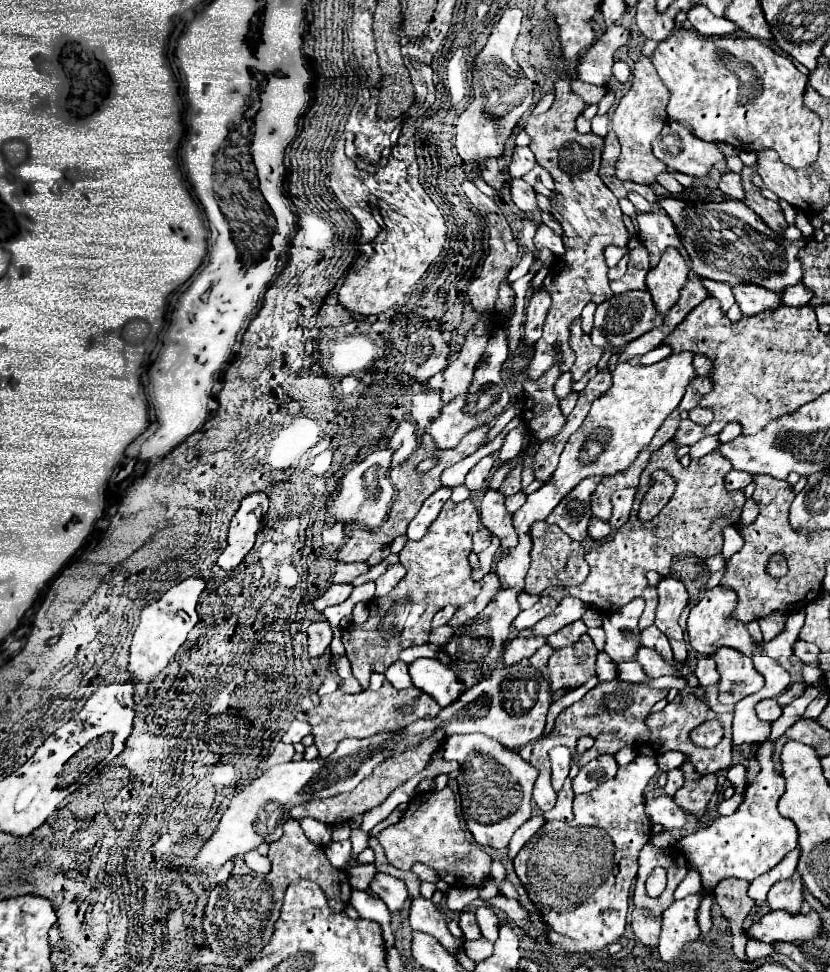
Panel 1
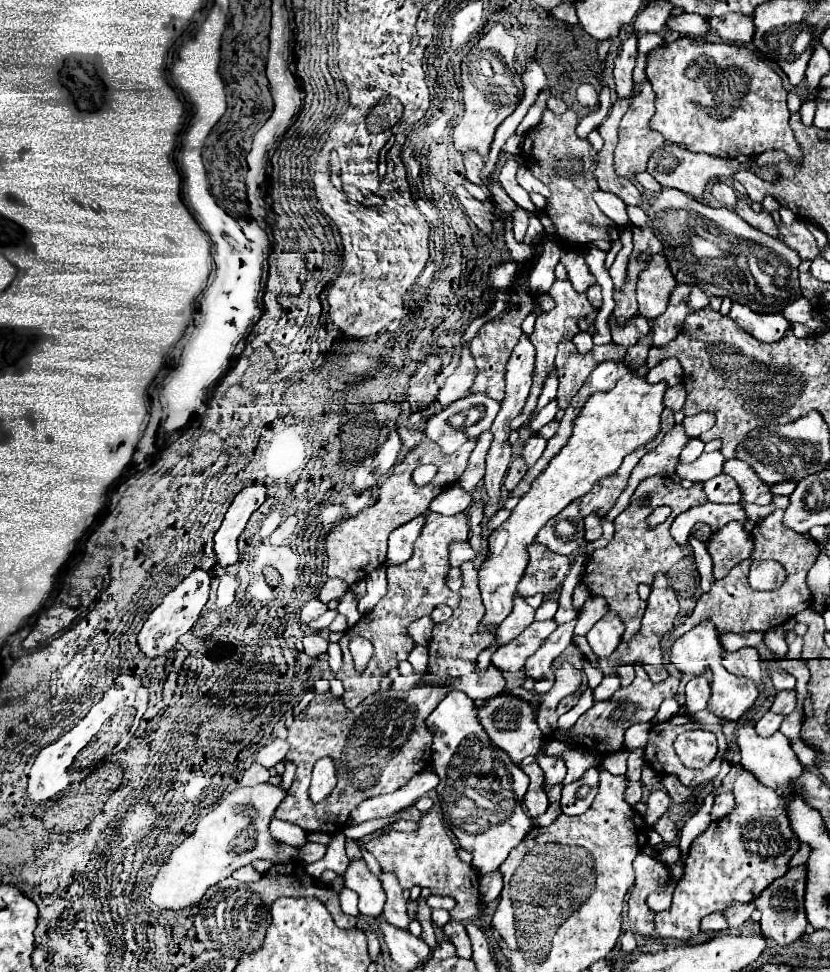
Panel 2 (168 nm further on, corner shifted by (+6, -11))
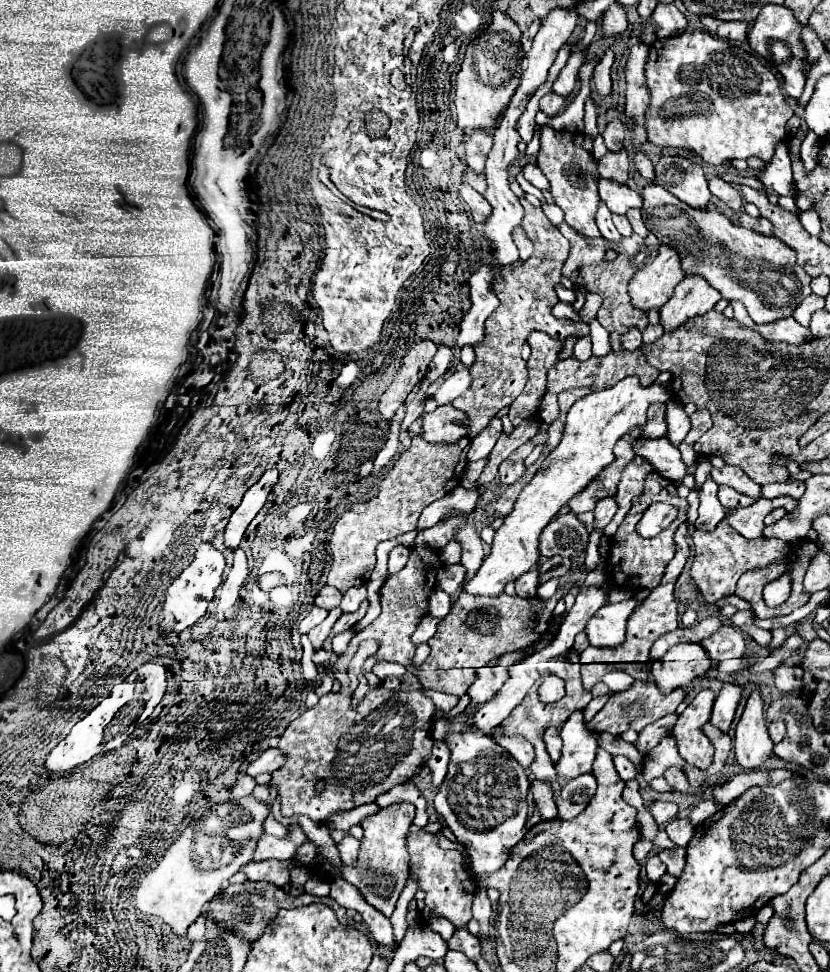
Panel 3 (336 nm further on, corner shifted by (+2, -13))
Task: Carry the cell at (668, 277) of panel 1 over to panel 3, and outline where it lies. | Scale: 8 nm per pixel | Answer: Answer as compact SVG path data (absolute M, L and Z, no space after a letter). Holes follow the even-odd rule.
M661 244L657 258L637 270L637 274L631 278L627 290L631 304L645 312L651 308L661 308L673 296L673 290L683 276L679 254L671 246Z

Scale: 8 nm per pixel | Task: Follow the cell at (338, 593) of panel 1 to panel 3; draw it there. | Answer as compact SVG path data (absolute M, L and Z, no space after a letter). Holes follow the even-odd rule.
M315 606L315 608L301 620L301 624L299 624L299 632L301 632L301 634L307 634L307 632L309 632L313 626L317 626L325 616L327 616L327 612Z

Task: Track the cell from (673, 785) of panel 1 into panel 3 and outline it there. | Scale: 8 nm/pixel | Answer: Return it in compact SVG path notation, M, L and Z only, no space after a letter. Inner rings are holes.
M653 802L649 806L649 810L659 826L667 824L669 820L673 820L677 816L677 804L671 804L671 802Z

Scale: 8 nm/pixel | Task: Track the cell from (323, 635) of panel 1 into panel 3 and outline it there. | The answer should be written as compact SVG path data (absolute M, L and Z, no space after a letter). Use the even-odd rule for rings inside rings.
M340 607L333 608L333 610L329 611L329 616L327 616L321 624L317 624L315 628L311 628L311 630L307 632L307 638L311 640L311 644L313 644L315 650L323 648L323 642L325 642L327 636L331 634L331 628L333 628L333 624L337 622L337 618L339 618L341 614L343 614L343 612L341 612Z

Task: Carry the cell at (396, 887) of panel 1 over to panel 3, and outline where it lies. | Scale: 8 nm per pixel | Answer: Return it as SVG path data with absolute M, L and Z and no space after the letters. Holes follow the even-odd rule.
M347 834L339 844L337 844L339 856L345 864L353 864L357 860L357 852L359 852L359 840L353 838L351 834Z

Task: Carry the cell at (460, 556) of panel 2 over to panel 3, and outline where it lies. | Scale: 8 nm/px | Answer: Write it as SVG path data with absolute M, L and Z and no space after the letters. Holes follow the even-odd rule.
M451 540L445 548L441 548L439 558L441 558L443 564L455 564L455 562L459 562L459 558L461 558L461 548L457 546L455 540Z

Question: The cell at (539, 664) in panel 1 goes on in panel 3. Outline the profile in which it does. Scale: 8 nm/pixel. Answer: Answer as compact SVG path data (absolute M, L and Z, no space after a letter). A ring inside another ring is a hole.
M557 728L545 730L545 744L547 744L547 752L549 752L553 764L557 764L557 760L561 756L561 738L559 738L559 730Z

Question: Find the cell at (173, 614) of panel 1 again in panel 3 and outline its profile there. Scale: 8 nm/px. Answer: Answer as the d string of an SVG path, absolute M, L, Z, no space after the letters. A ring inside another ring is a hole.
M201 542L195 550L193 562L171 582L165 604L163 604L163 628L167 632L181 632L187 626L195 624L207 612L207 604L213 600L213 592L221 584L221 576L225 570L225 556L213 546L213 542Z

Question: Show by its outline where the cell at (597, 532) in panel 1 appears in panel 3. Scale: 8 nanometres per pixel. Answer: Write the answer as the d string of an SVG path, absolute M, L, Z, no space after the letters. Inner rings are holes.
M613 496L601 498L601 500L597 502L597 506L595 506L593 512L595 512L595 530L605 528L605 526L611 522L611 518L615 516L615 512L617 512L617 502L615 502L615 498L613 498Z

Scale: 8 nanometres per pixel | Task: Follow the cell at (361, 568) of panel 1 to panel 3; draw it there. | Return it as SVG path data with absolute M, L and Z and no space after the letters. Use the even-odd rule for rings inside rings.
M323 586L321 592L315 596L313 602L315 602L315 606L319 606L319 608L333 610L335 606L339 606L341 598L343 598L343 594L341 594L337 588L333 588L333 586Z

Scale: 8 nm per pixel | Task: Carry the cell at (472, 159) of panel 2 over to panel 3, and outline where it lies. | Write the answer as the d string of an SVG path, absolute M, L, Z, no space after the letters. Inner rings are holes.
M471 130L465 140L467 166L473 170L483 170L487 154L491 150L491 134L485 130Z

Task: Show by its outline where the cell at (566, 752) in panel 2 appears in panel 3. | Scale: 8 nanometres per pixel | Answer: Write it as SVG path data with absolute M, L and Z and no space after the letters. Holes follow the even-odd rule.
M425 690L425 695L430 697L437 708L444 713L448 713L459 702L460 698L453 695L448 695L434 690Z

